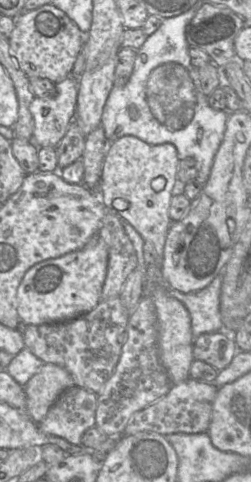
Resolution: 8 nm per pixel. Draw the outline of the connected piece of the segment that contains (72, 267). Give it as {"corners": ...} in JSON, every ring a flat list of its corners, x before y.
{"corners":[[94,236,83,248,35,264,26,271,17,289,17,312,24,325,70,321,93,310,101,300,106,278,108,249]]}

